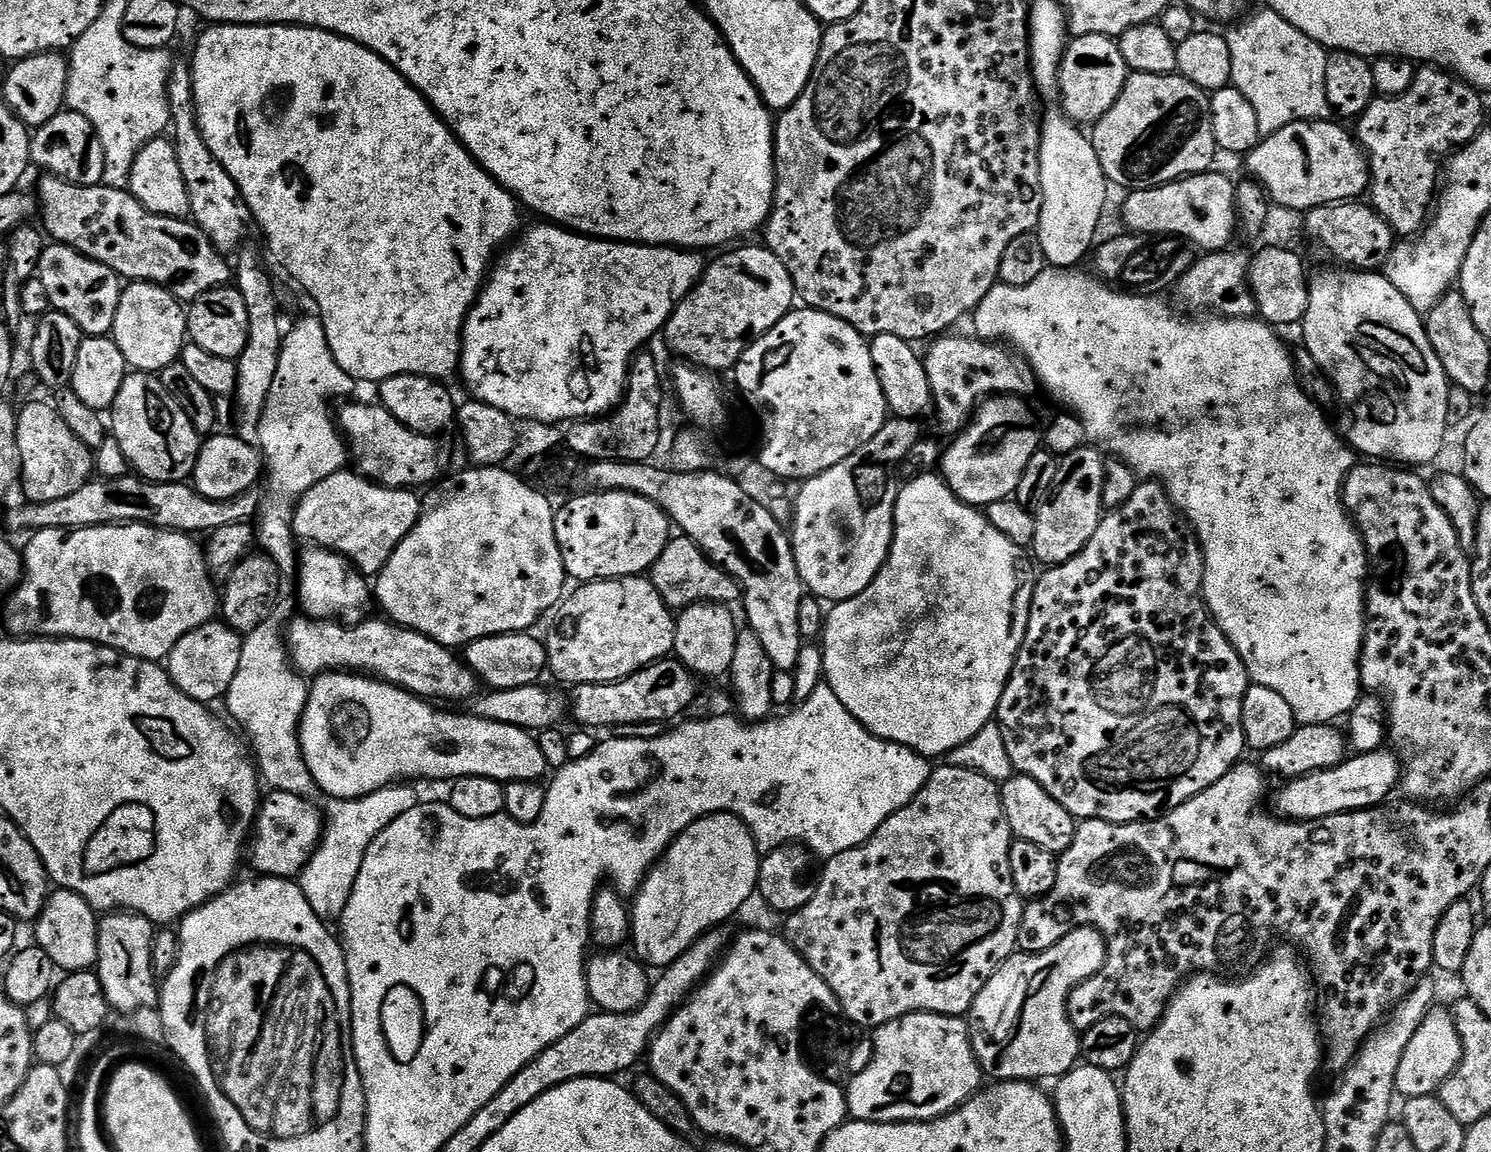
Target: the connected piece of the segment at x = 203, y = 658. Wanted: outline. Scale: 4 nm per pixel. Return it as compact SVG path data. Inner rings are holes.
M209 622L190 630L190 634L178 641L166 657L166 667L172 684L182 694L212 706L215 700L223 701L227 697L230 682L234 682L234 673L238 670L238 658L242 658L241 633L223 622Z

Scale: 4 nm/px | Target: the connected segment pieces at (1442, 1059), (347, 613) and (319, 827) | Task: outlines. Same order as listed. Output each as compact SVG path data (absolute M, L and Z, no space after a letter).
M1433 1006L1426 1018L1422 1018L1422 1026L1418 1026L1414 1038L1410 1038L1410 1046L1406 1046L1406 1054L1402 1054L1402 1062L1398 1062L1396 1090L1404 1100L1437 1095L1462 1058L1462 1042L1458 1038L1452 1013L1447 1007L1440 1007Z
M319 546L299 553L298 575L295 577L295 595L304 607L303 615L313 620L332 620L351 626L365 619L364 607L370 604L370 584L361 576L351 560Z
M269 791L261 801L260 809L256 814L256 820L250 829L249 839L246 844L246 858L248 858L260 876L272 876L280 879L295 879L308 864L310 857L316 852L316 848L323 835L323 815L311 805L312 802L289 792Z

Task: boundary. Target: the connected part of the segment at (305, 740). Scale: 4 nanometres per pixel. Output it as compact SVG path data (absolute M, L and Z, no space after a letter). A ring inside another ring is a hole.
M329 670L315 677L308 689L306 710L300 719L300 749L317 789L321 793L325 792L325 797L333 800L353 800L354 798L362 798L379 788L384 788L388 784L417 782L416 780L448 780L447 782L455 782L461 780L463 776L494 778L501 782L511 782L513 780L540 782L545 779L544 771L548 768L548 760L544 757L544 752L540 749L539 742L536 741L539 739L533 733L527 732L524 728L519 728L518 726L510 726L502 722L490 722L471 714L459 716L456 712L443 712L440 708L443 707L418 697L404 688L399 688L397 684L389 684L387 680L378 680L367 674L357 674L347 670Z

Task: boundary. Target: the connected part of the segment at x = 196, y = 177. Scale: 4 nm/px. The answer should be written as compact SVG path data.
M173 63L168 74L168 105L170 106L170 139L174 146L174 154L178 158L178 166L182 170L182 179L186 182L186 190L190 198L190 219L206 234L217 252L221 254L235 253L245 243L250 228L248 207L240 199L240 191L226 174L226 170L212 154L200 133L196 121L192 69L187 63Z

